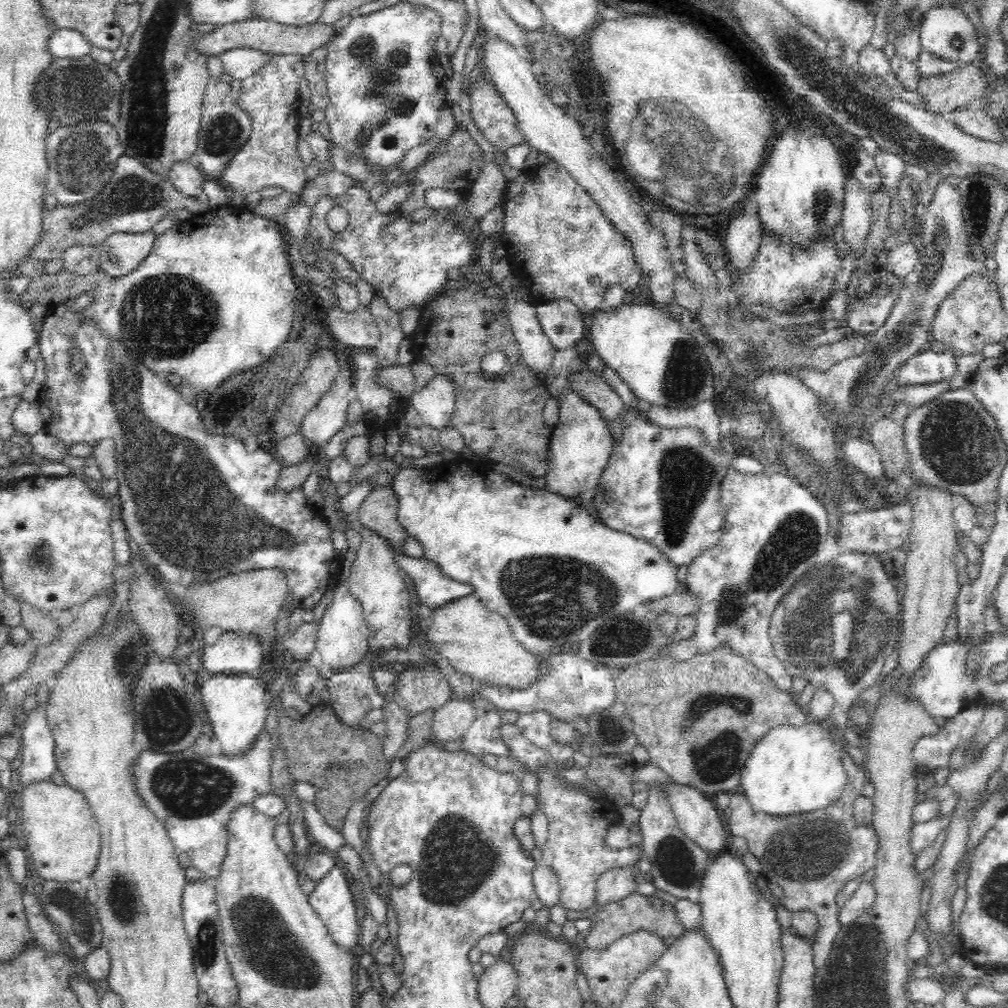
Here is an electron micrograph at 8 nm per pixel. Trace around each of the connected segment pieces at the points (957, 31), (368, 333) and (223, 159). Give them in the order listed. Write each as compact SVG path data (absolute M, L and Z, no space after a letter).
M946 6L930 8L930 12L926 14L922 28L920 28L920 42L928 54L938 56L946 62L962 64L962 66L980 62L982 54L984 54L984 48L978 42L978 30L972 26L972 22L966 18L966 14L962 10L958 10L956 6L954 8L946 8Z
M340 306L326 310L324 314L326 330L350 348L366 348L372 350L380 340L380 328L372 318L368 308L358 308L356 312L344 312Z
M210 78L206 84L204 104L202 104L202 126L200 126L200 138L198 138L198 150L194 156L196 168L206 180L220 182L222 174L234 162L232 158L238 154L238 150L248 142L252 134L252 118L240 106L236 104L236 96L232 92L230 84L224 84L218 78Z

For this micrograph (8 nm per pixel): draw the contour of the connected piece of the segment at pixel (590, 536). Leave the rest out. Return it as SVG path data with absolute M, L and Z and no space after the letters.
M456 460L456 462L444 462L436 468L412 468L412 466L408 466L408 468L400 470L398 474L394 474L394 482L392 482L390 488L400 498L398 522L406 530L408 538L416 538L422 544L424 558L436 562L440 566L440 570L450 580L456 580L460 584L470 584L472 590L474 590L474 596L478 596L484 602L486 608L490 608L492 612L498 612L500 616L504 616L510 624L514 640L526 652L534 654L536 658L548 658L550 652L564 650L574 642L580 644L584 640L590 640L602 628L602 624L606 624L608 618L628 614L640 604L672 596L672 594L676 594L676 588L680 584L678 582L678 568L672 562L668 562L666 556L658 548L648 544L646 540L636 540L634 536L628 536L626 532L616 532L616 530L600 524L590 512L586 512L580 504L576 504L576 500L570 502L568 498L560 498L560 496L556 496L552 492L546 492L546 490L540 490L540 488L520 486L518 482L512 482L506 474L480 472L480 470L476 470L476 466L472 462Z

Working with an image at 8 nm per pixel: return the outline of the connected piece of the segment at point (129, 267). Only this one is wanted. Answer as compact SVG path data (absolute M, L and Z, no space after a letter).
M152 230L144 234L114 234L110 236L102 246L98 246L100 252L100 272L106 276L118 278L132 274L136 268L140 268L140 262L150 256L150 250L154 248L158 236L152 234Z

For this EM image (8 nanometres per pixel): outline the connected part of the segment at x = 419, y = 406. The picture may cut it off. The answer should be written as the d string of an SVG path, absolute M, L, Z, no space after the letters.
M436 374L422 390L416 390L414 396L408 398L408 404L420 412L424 426L442 432L450 424L456 410L458 396L454 392L450 376Z

